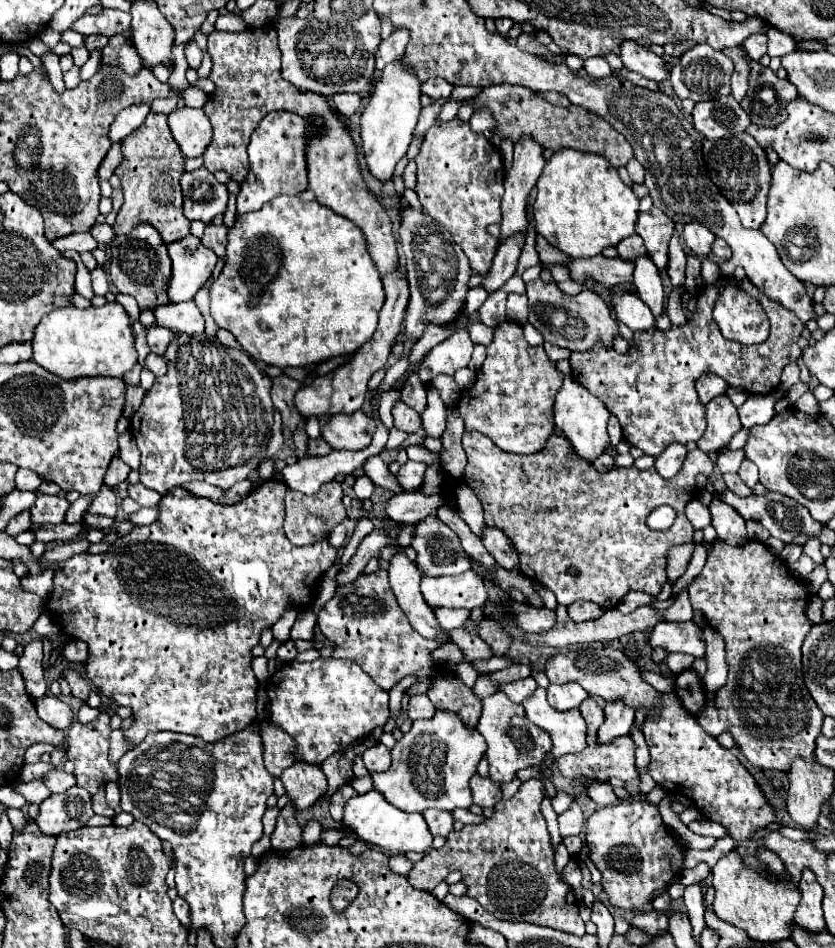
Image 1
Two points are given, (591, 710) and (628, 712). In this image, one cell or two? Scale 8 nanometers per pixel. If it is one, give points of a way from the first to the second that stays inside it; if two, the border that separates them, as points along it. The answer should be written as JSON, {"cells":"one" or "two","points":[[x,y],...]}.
{"cells":"two","points":[[602,701],[605,721],[598,731],[598,739],[601,742],[609,743],[616,737],[629,734]]}

